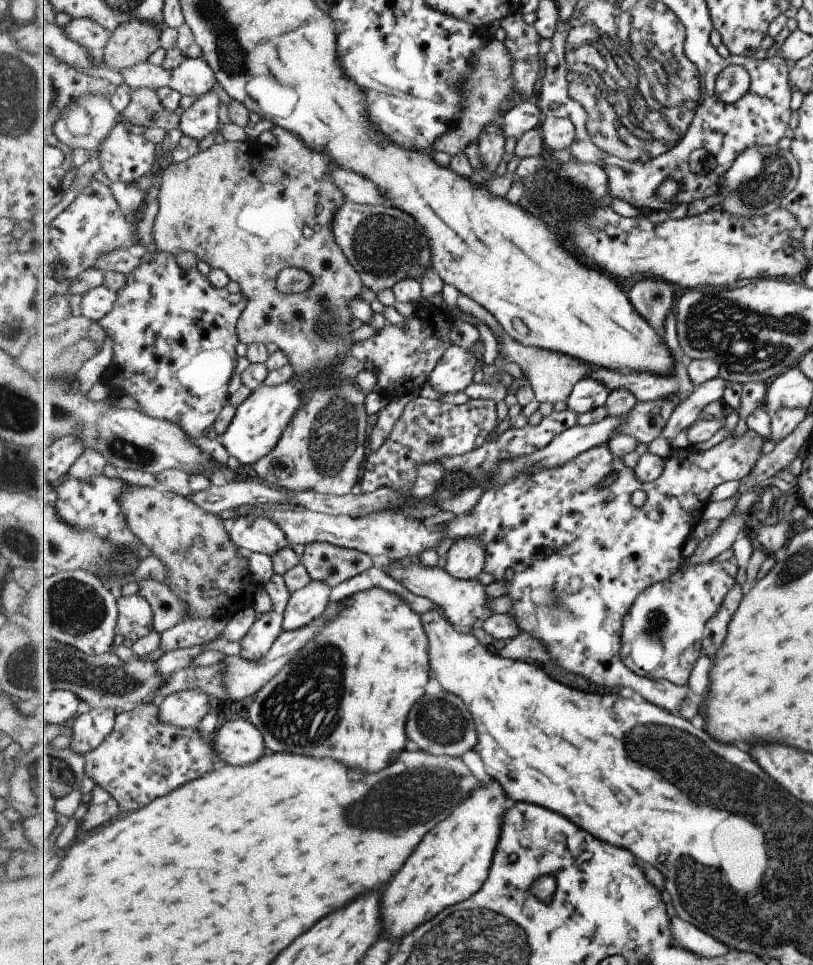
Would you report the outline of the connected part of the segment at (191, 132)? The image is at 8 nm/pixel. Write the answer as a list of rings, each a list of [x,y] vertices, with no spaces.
[[[209,92],[198,99],[182,114],[181,131],[189,138],[203,140],[215,133],[219,126],[221,100],[217,94]]]

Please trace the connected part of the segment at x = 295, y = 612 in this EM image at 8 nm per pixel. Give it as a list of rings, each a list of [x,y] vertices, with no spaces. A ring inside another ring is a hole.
[[[312,580],[307,587],[294,592],[284,614],[284,630],[294,631],[318,619],[331,604],[331,591],[324,582]]]

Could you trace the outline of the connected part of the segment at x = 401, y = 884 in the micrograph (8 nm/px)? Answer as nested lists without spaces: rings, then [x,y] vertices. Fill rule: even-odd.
[[[492,779],[487,787],[475,789],[449,818],[425,835],[421,848],[385,890],[385,908],[381,908],[385,912],[383,937],[403,940],[421,924],[475,896],[484,887],[503,834],[506,798],[507,790]]]

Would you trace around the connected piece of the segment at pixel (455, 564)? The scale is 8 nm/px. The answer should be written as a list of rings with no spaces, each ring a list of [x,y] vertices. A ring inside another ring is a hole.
[[[479,537],[457,539],[447,552],[445,567],[460,579],[479,578],[485,571],[487,555],[485,543]]]

